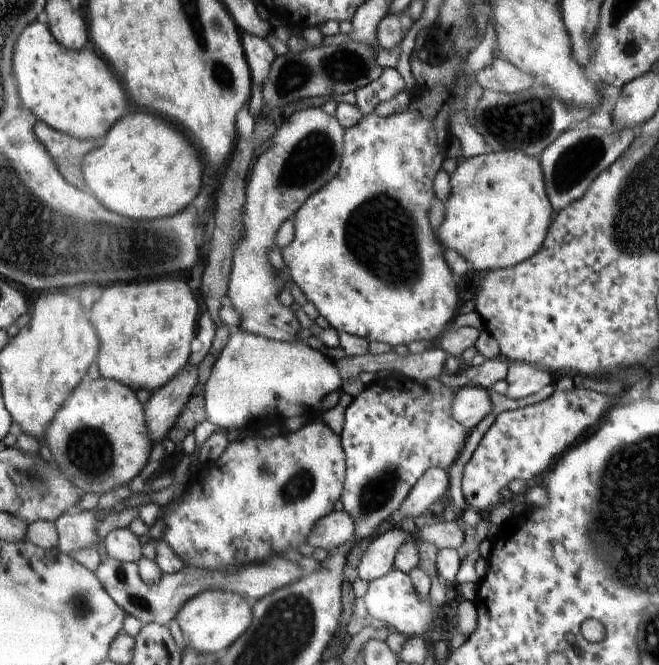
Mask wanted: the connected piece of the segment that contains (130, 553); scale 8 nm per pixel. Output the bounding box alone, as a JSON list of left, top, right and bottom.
[101,528,143,563]

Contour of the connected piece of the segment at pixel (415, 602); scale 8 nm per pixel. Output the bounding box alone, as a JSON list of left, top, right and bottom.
[362,568,439,637]

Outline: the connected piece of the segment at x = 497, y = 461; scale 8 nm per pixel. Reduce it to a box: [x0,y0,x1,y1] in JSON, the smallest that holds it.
[461,388,610,515]

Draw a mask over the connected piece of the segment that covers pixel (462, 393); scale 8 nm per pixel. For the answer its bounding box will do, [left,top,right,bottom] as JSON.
[452,386,492,432]

